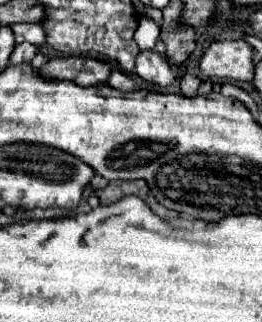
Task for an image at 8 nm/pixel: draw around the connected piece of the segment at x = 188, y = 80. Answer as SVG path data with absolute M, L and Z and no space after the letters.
M184 74L184 78L180 80L180 90L184 96L196 96L196 90L200 86L200 78L192 76L192 74Z

